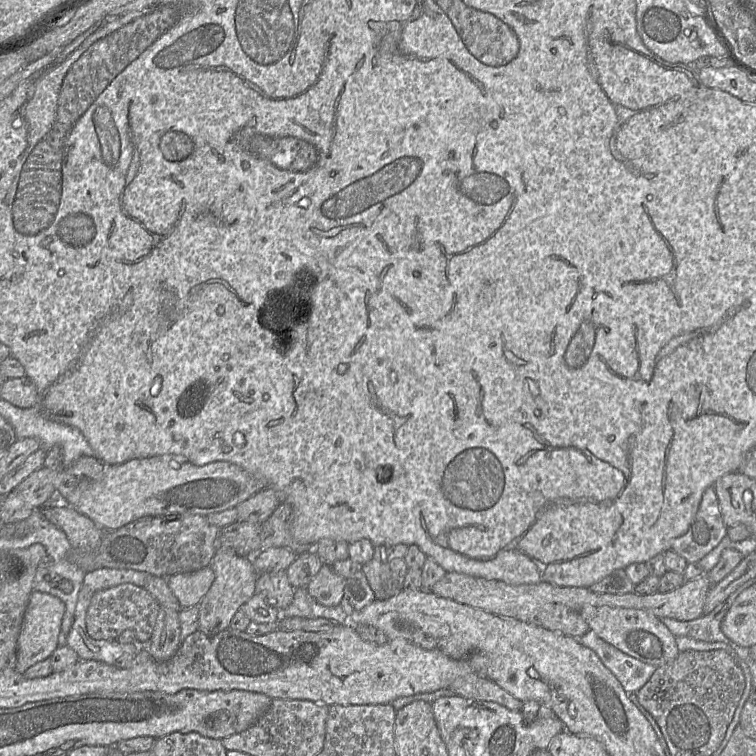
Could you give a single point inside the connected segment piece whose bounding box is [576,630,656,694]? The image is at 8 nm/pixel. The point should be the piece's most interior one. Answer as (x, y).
(633, 674)

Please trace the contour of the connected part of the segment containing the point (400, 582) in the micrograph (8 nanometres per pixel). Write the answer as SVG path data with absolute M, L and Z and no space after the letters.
M386 545L374 547L373 558L359 568L377 600L387 600L399 594L404 589L408 569L405 558L383 561L383 552L386 552Z

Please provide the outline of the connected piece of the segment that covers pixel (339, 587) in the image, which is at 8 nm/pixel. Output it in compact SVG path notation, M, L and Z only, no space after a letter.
M323 564L307 587L308 594L319 604L335 607L341 604L346 580L337 575L331 566Z

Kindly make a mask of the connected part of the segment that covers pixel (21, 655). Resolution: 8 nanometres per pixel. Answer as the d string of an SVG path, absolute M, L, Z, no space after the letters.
M32 591L26 607L21 631L17 640L16 671L24 674L34 664L48 659L58 647L58 638L61 631L65 604L51 594Z

